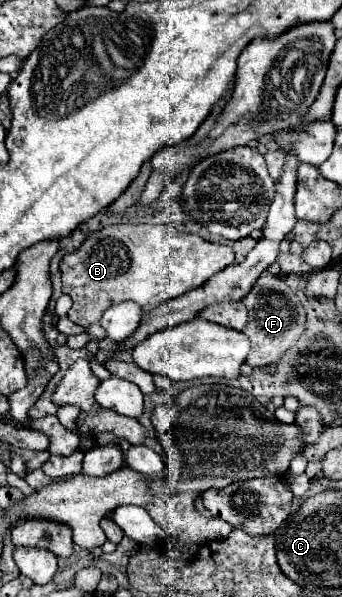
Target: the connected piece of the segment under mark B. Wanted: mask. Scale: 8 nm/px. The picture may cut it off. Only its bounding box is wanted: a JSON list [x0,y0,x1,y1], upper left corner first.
[60,225,234,327]

